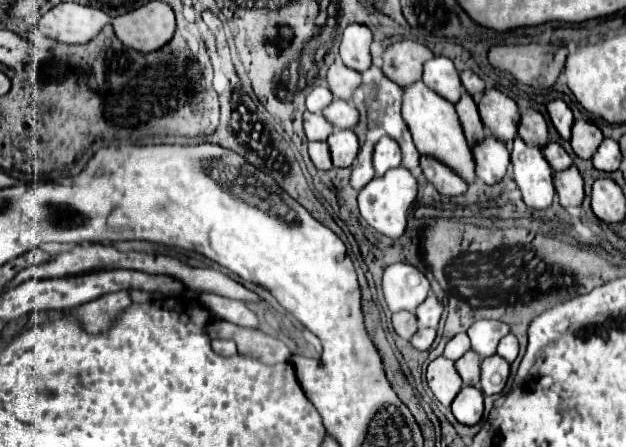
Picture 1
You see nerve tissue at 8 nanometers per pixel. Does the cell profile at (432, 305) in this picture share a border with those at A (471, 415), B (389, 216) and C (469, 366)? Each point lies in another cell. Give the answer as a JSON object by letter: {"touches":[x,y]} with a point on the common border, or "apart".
{"A":"apart","B":"apart","C":"apart"}

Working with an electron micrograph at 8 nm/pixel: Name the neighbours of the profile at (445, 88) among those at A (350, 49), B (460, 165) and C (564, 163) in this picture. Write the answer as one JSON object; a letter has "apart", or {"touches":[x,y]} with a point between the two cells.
{"A":"apart","B":{"touches":[436,93]},"C":"apart"}

